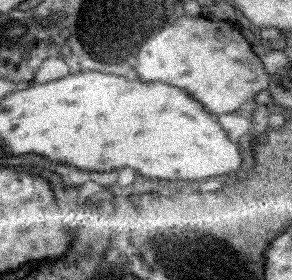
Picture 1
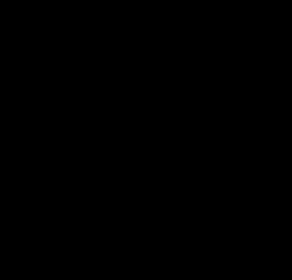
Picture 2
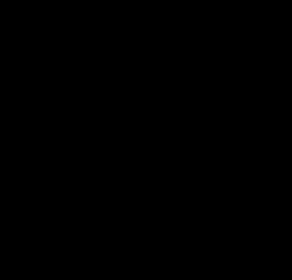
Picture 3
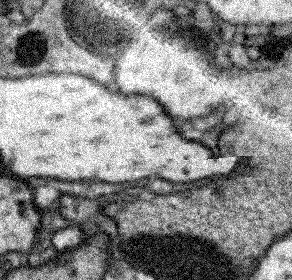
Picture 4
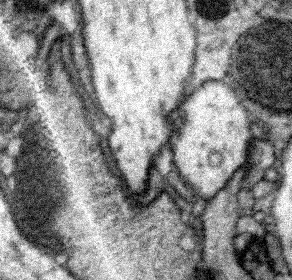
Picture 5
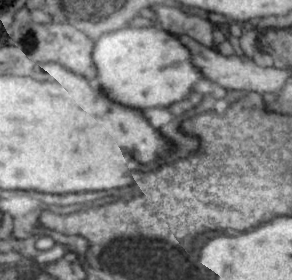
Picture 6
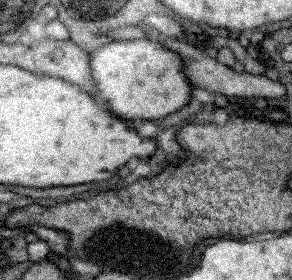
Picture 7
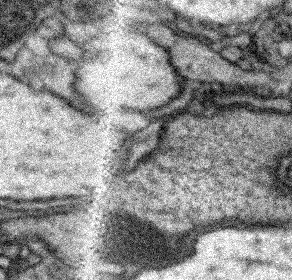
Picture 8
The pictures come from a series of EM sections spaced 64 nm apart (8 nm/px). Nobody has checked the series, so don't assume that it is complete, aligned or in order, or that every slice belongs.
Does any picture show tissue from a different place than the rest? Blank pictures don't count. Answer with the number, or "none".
none

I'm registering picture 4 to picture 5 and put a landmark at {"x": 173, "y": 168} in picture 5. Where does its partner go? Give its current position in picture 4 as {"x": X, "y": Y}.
{"x": 182, "y": 121}

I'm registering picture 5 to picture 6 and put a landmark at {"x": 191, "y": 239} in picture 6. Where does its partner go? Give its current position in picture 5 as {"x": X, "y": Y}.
{"x": 55, "y": 223}

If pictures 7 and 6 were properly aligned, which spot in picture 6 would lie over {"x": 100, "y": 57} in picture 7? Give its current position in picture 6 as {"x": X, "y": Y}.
{"x": 91, "y": 48}

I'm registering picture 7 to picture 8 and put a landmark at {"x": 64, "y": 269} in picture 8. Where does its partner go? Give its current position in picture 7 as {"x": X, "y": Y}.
{"x": 63, "y": 259}

